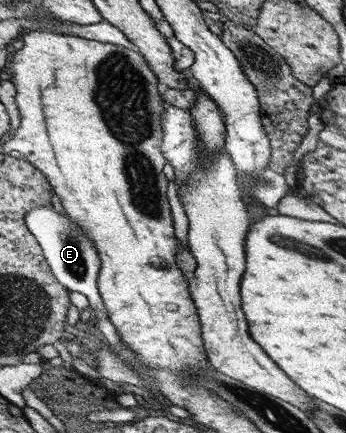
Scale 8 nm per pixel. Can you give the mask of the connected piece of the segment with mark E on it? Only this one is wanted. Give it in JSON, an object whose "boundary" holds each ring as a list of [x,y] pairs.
{"boundary":[[[35,206],[31,208],[23,215],[23,221],[27,231],[35,238],[35,242],[42,249],[45,262],[57,282],[69,291],[80,292],[83,296],[86,296],[89,307],[95,311],[95,316],[97,316],[97,328],[106,338],[111,350],[117,353],[126,363],[137,364],[137,361],[135,361],[137,360],[137,355],[119,341],[119,335],[117,335],[111,321],[107,319],[107,312],[99,297],[99,291],[97,291],[99,255],[97,255],[97,249],[95,249],[92,240],[82,232],[82,228],[77,223],[73,223],[67,217],[67,213],[63,214],[61,212],[59,214],[52,206]]]}

